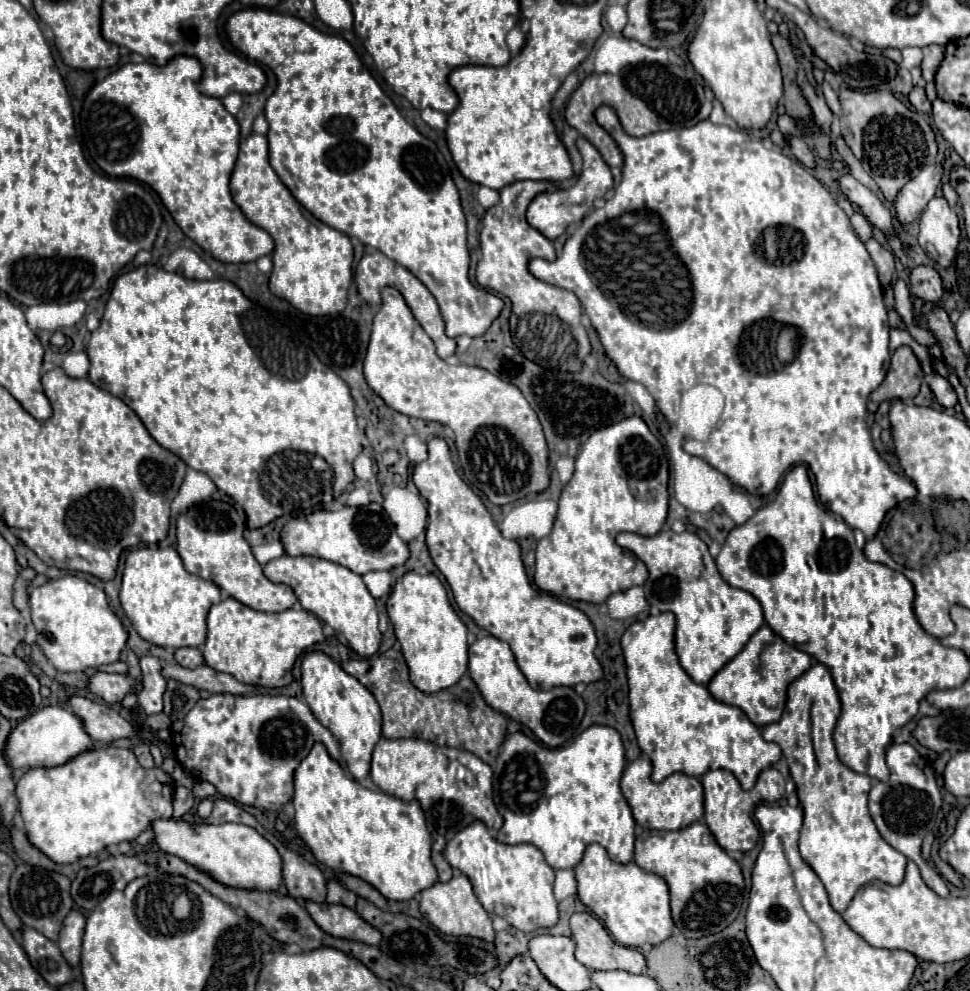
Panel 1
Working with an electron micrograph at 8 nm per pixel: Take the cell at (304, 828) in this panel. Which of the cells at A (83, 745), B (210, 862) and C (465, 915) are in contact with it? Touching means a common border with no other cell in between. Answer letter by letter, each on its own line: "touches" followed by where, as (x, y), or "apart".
A: apart
B: apart
C: touches (428, 887)

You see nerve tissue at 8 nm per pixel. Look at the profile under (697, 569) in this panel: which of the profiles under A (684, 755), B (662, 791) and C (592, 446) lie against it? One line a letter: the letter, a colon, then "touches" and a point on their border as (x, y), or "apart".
A: touches (676, 650)
B: apart
C: touches (632, 551)

